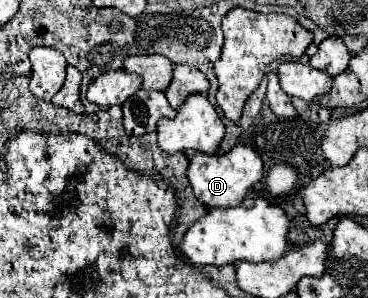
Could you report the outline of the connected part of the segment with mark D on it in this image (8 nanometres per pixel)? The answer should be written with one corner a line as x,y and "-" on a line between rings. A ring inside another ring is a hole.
235,146
227,154
203,154
197,152
189,164
189,182
193,186
193,194
207,208
235,208
247,196
247,192
263,178
263,160
259,154
247,146

